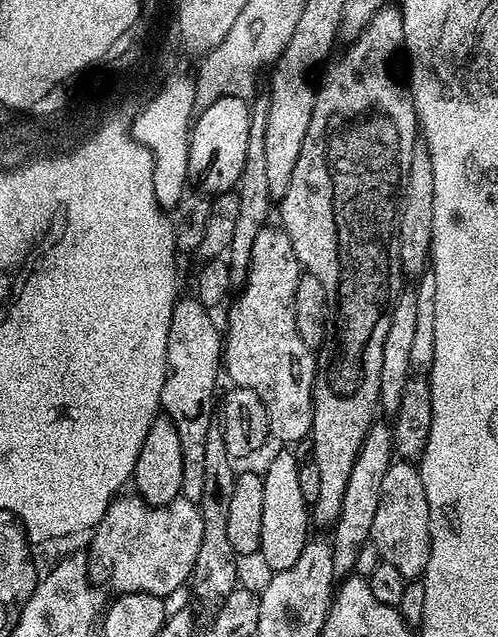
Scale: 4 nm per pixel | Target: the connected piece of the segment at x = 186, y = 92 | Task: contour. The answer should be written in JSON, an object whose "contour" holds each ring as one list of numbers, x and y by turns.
{"contour":[[170,77,166,80,166,92,160,101,148,104,146,115,138,119,138,139,151,143,155,158,156,201,159,207,169,209,188,191,188,149,192,120,196,115,196,87,186,77]]}

